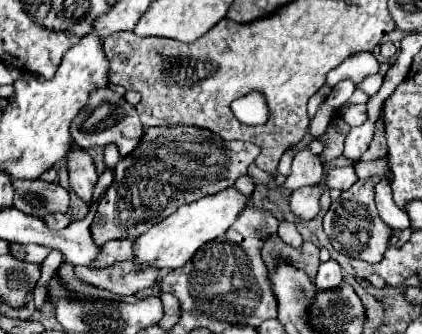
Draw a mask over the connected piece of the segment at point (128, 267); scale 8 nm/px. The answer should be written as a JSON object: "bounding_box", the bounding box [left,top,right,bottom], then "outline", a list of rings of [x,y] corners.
{"bounding_box":[75,261,159,295],"outline":[[[121,261],[107,269],[75,267],[75,277],[87,285],[107,289],[117,295],[135,295],[139,289],[147,289],[157,283],[159,269],[143,267],[141,271],[133,269],[133,263]]]}

